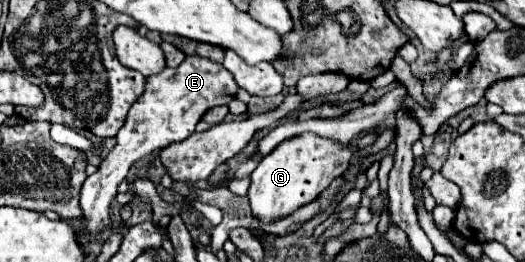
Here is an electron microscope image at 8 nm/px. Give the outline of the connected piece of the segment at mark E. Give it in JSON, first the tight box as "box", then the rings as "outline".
{"box":[81,57,239,237],"outline":[[[187,57],[179,67],[163,69],[161,73],[147,77],[145,91],[131,105],[125,125],[117,133],[117,145],[103,159],[99,169],[85,179],[81,187],[81,231],[91,237],[99,237],[101,233],[105,233],[111,223],[111,199],[115,199],[117,187],[127,177],[129,167],[135,161],[151,155],[153,151],[161,151],[165,145],[189,137],[195,131],[195,125],[203,117],[203,113],[215,105],[227,105],[235,97],[237,89],[239,87],[233,81],[233,75],[223,65],[217,65],[203,57]]]}

